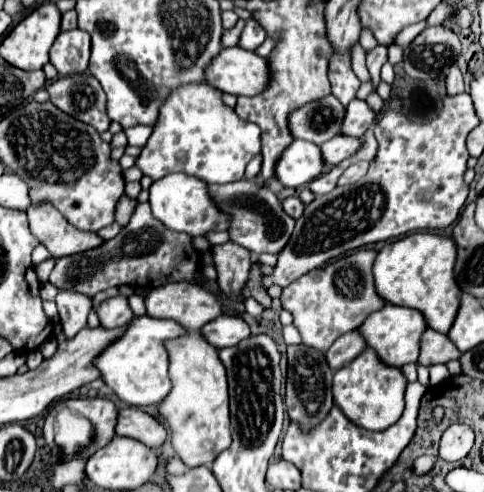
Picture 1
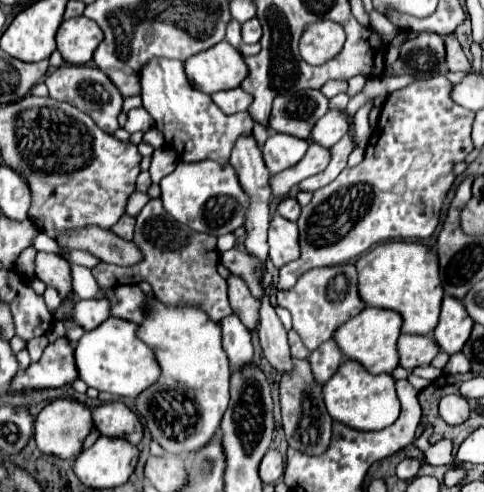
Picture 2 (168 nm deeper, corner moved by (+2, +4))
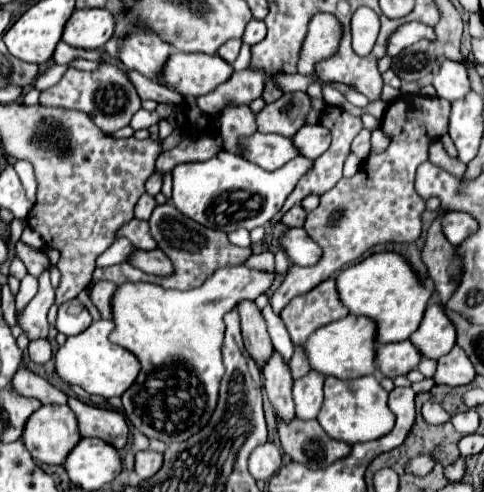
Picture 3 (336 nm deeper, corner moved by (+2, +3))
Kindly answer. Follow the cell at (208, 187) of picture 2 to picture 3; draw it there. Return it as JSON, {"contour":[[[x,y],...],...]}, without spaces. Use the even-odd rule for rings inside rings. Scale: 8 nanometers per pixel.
{"contour":[[[221,150],[211,160],[179,164],[173,168],[171,202],[181,214],[193,218],[195,222],[201,222],[203,226],[221,232],[233,232],[237,228],[253,230],[271,222],[271,218],[281,210],[283,202],[297,186],[299,178],[305,176],[311,168],[313,160],[297,156],[283,168],[267,172],[241,156]]]}

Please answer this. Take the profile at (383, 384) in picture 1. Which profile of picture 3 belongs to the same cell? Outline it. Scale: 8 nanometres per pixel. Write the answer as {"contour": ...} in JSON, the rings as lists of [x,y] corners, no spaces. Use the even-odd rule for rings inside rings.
{"contour":[[[327,376],[325,380],[325,400],[317,420],[321,422],[323,430],[341,442],[357,444],[367,440],[377,440],[385,436],[395,426],[395,414],[387,404],[389,392],[379,384],[375,376],[355,378],[355,380],[341,380]]]}

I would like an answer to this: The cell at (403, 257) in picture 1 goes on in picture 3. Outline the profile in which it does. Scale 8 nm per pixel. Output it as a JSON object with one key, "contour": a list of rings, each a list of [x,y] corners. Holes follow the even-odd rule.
{"contour":[[[377,252],[367,256],[359,264],[345,268],[337,276],[337,290],[341,294],[341,302],[345,302],[349,312],[377,320],[377,344],[407,340],[421,326],[427,304],[433,296],[433,290],[425,286],[407,258],[397,252]]]}

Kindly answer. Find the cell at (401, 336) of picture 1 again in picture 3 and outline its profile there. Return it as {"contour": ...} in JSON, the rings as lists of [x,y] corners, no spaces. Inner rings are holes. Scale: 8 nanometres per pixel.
{"contour":[[[349,314],[347,318],[317,330],[309,338],[309,342],[303,344],[303,348],[309,356],[311,368],[315,368],[317,372],[337,378],[361,378],[377,372],[375,340],[377,340],[377,322],[373,318]]]}

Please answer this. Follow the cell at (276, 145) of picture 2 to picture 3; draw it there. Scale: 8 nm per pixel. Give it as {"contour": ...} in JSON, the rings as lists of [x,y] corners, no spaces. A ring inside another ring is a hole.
{"contour":[[[261,132],[253,134],[253,138],[245,142],[245,154],[243,154],[243,158],[265,170],[277,170],[295,156],[299,156],[299,150],[291,138]]]}

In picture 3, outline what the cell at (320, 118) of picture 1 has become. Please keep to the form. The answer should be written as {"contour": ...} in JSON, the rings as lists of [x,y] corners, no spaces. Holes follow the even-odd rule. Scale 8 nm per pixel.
{"contour":[[[285,92],[273,104],[267,104],[257,114],[257,128],[263,134],[275,132],[293,138],[295,132],[305,126],[305,118],[311,112],[311,98],[307,92]]]}

